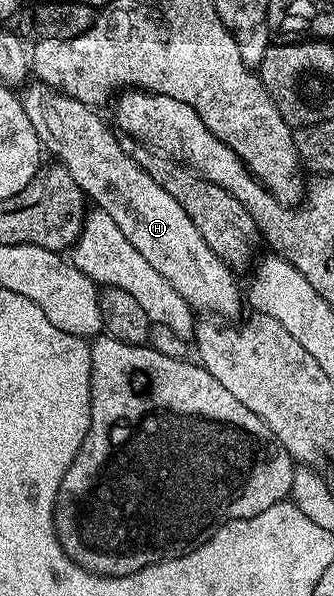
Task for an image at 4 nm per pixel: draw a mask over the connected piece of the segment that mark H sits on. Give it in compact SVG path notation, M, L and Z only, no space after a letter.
M36 80L30 81L19 97L42 147L48 153L50 150L57 157L54 159L71 172L71 180L79 184L86 199L119 224L119 232L131 240L131 248L135 248L194 311L208 312L225 320L236 319L241 302L243 306L243 290L233 279L234 271L207 248L207 240L199 236L199 228L195 228L191 216L183 212L179 203L119 148L114 127L110 123L109 127L94 107Z

